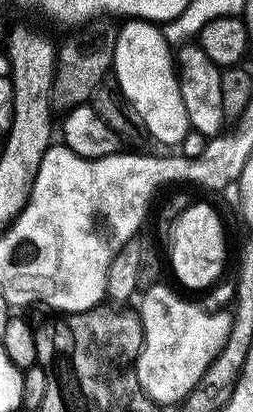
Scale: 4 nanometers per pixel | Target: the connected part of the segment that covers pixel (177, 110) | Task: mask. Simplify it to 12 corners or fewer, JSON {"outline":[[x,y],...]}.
{"outline":[[129,18],[111,74],[161,148],[190,130],[173,48]]}

